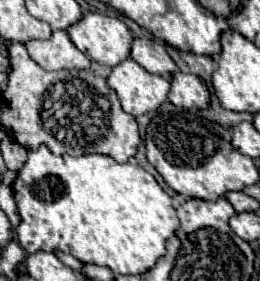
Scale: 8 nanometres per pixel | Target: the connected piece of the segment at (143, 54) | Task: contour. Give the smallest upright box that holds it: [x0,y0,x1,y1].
[131,38,177,76]

